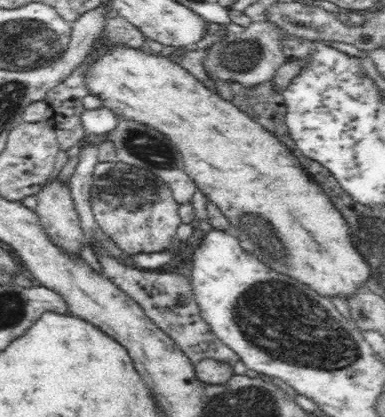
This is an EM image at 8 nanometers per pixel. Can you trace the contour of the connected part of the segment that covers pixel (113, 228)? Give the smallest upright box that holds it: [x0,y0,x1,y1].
[91,162,181,256]

